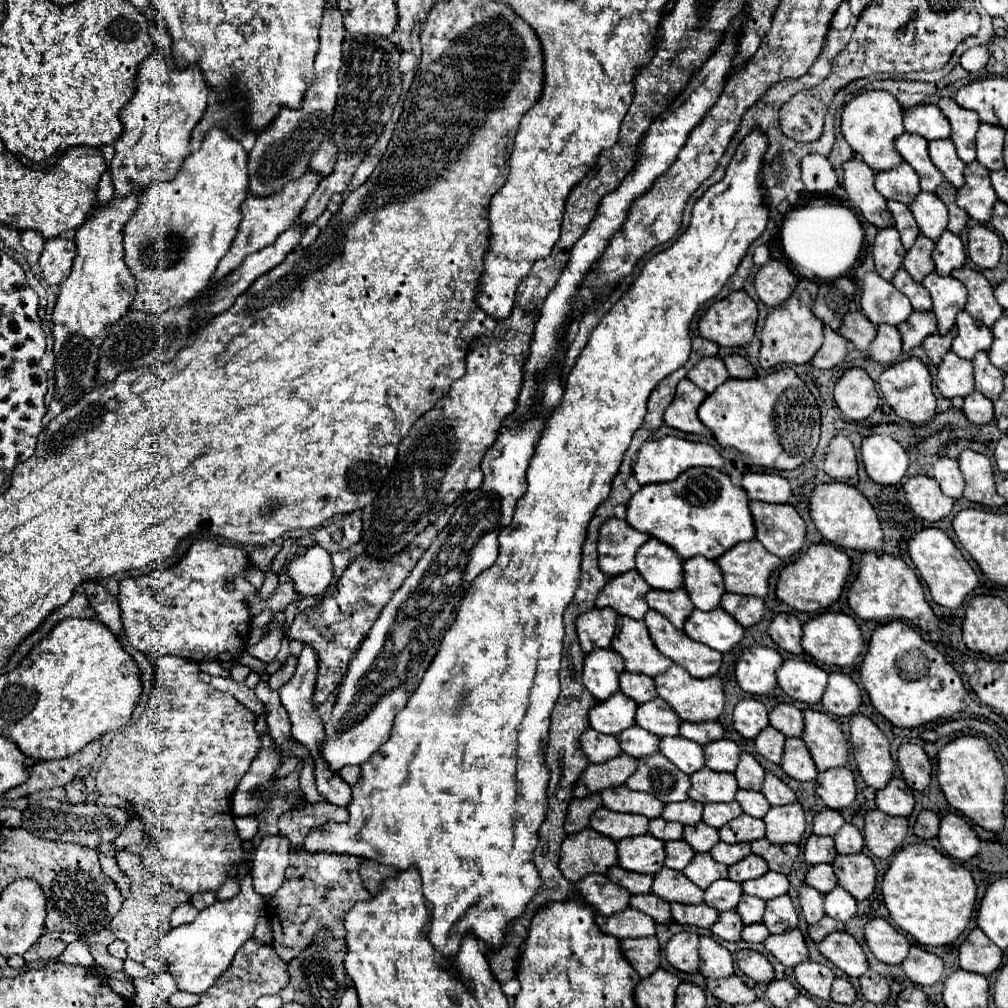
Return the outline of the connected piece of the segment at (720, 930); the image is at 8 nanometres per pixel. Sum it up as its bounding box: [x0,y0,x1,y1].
[711,911,743,941]

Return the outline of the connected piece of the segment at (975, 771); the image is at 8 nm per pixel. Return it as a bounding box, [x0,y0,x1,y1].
[937,737,1005,831]

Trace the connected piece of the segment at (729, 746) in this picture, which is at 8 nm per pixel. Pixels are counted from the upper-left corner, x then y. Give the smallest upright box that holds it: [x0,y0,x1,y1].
[703,739,741,773]

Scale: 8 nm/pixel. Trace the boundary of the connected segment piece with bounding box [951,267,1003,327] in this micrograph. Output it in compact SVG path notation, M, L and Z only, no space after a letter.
M969 267L955 269L951 271L951 275L967 287L969 299L965 303L965 311L971 313L975 319L979 319L983 325L991 327L1003 315L1003 309L993 297L991 283L983 277L983 273Z

